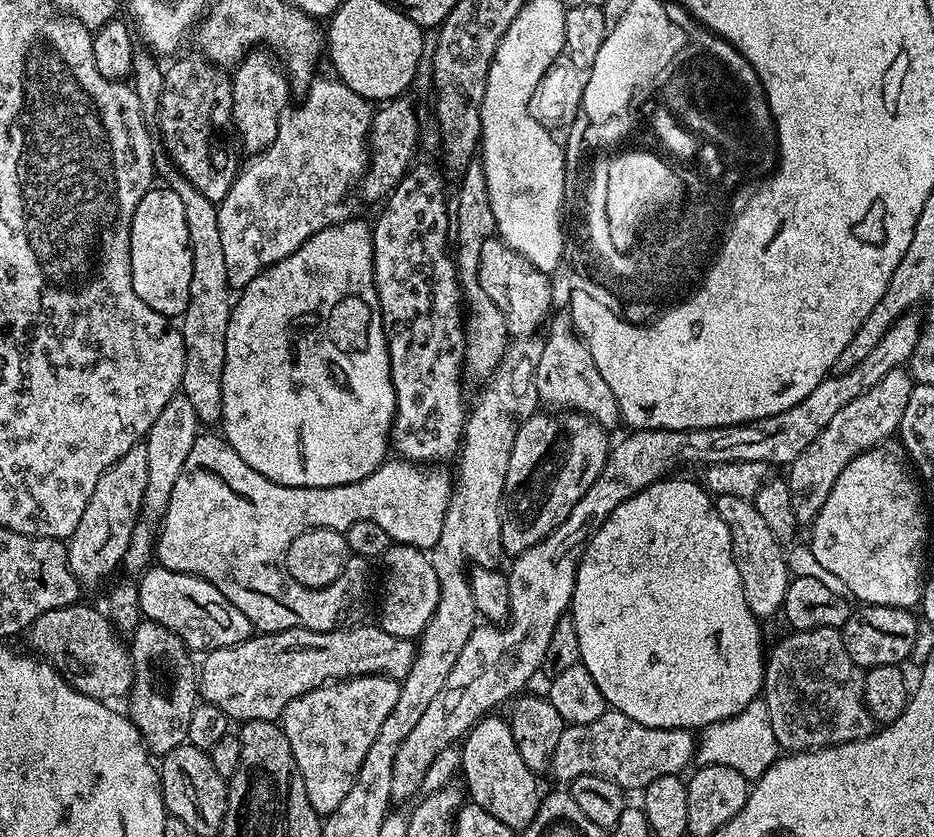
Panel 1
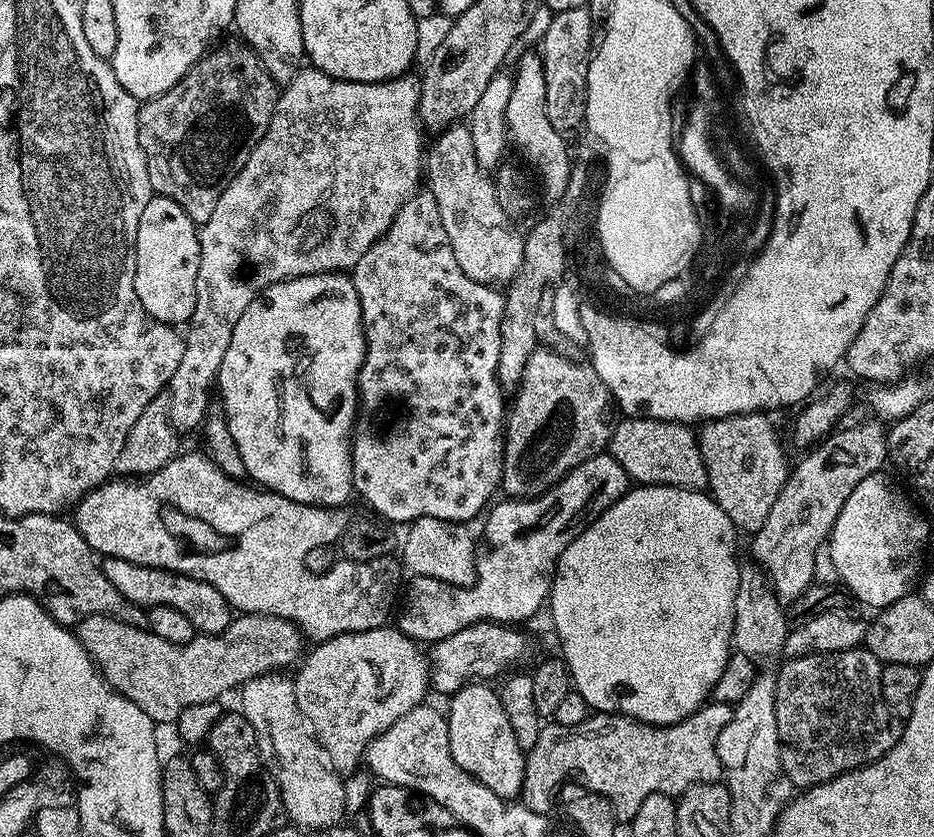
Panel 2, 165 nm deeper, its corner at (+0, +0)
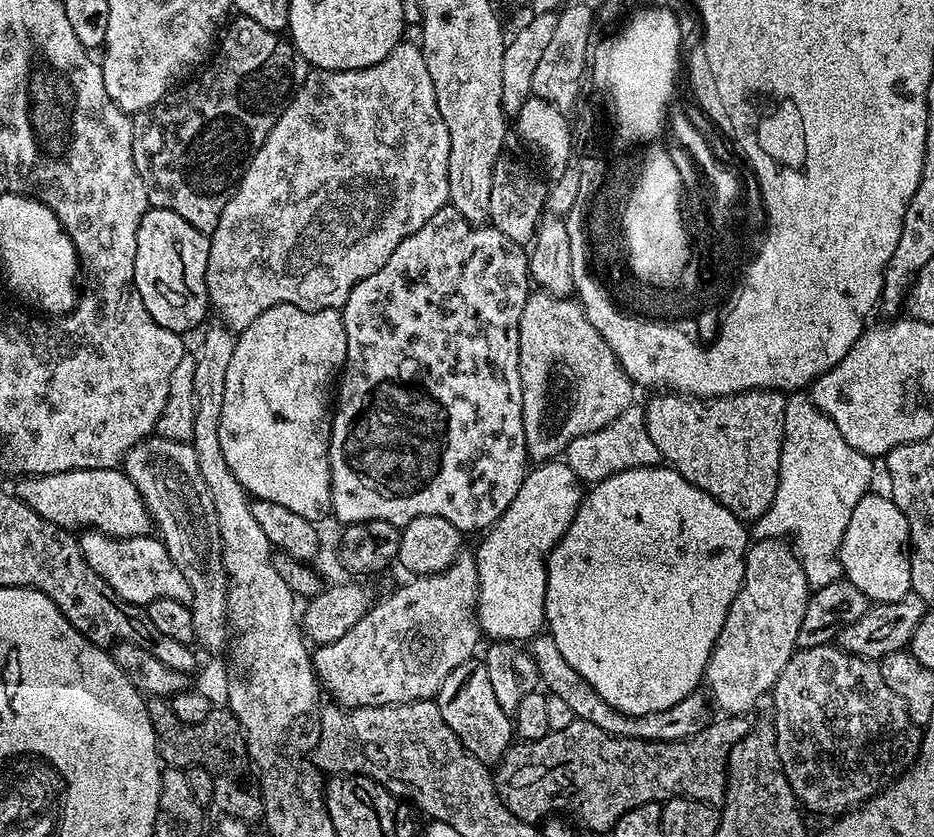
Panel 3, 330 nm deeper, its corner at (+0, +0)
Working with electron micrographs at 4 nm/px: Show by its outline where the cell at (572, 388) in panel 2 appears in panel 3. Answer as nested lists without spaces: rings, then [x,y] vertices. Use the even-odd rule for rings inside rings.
[[[539,290],[529,295],[520,319],[520,377],[522,378],[522,422],[526,434],[526,450],[536,462],[555,460],[574,438],[602,430],[622,410],[634,403],[632,379],[622,370],[614,350],[606,344],[606,338],[590,326],[590,318],[579,302],[563,296],[551,296]]]

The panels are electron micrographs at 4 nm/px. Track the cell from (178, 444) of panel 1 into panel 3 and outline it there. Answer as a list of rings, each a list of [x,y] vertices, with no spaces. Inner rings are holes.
[[[401,42],[382,62],[369,68],[355,68],[345,72],[331,72],[328,68],[309,71],[305,80],[299,81],[298,87],[284,113],[274,122],[274,130],[262,142],[258,154],[248,164],[244,177],[236,192],[226,202],[226,210],[218,218],[218,226],[210,234],[208,242],[208,265],[206,266],[206,290],[208,302],[213,313],[220,315],[219,323],[239,334],[244,331],[258,314],[270,310],[270,306],[289,304],[299,308],[334,308],[343,309],[346,298],[350,298],[350,290],[362,278],[370,278],[374,270],[382,270],[386,266],[386,258],[398,250],[398,242],[402,242],[414,230],[426,226],[438,210],[449,203],[450,190],[450,130],[446,130],[446,122],[442,114],[438,114],[438,102],[434,98],[434,82],[430,78],[430,70],[426,70],[424,56],[420,53],[419,43]]]

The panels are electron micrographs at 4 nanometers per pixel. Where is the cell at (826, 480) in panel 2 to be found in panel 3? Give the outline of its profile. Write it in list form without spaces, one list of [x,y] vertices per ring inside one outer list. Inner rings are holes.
[[[780,538],[757,539],[749,547],[744,559],[744,585],[738,590],[730,606],[730,614],[726,614],[726,622],[722,622],[722,634],[718,634],[718,642],[714,642],[714,650],[704,671],[711,703],[715,707],[717,704],[721,713],[729,716],[748,714],[763,696],[765,699],[776,687],[778,674],[782,674],[786,662],[790,662],[792,653],[797,651],[798,630],[802,627],[802,614],[806,614],[809,595],[806,574],[791,543]]]

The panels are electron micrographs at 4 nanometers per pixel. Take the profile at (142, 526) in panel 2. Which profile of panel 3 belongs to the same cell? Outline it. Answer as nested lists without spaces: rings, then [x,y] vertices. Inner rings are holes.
[[[119,467],[75,468],[69,472],[45,476],[21,475],[14,495],[46,522],[69,530],[95,530],[107,536],[134,538],[153,531],[152,516],[144,506],[140,492]]]

